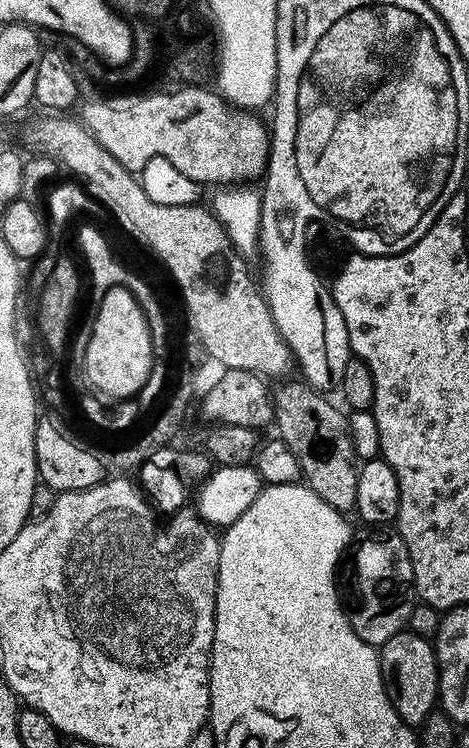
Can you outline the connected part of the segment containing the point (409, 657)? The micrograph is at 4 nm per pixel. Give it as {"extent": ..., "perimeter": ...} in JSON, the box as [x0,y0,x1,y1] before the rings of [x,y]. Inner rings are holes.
{"extent":[379,630,440,726],"perimeter":[[[411,630],[394,634],[385,644],[379,645],[380,669],[386,694],[394,710],[407,724],[419,726],[434,711],[438,704],[440,687],[438,686],[438,666],[436,649],[427,636],[419,636]]]}

